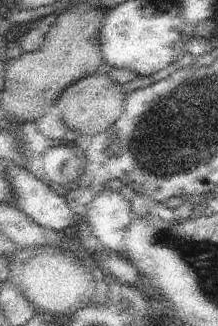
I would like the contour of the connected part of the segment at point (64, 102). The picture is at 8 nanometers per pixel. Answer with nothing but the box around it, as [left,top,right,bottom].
[54,70,127,136]

